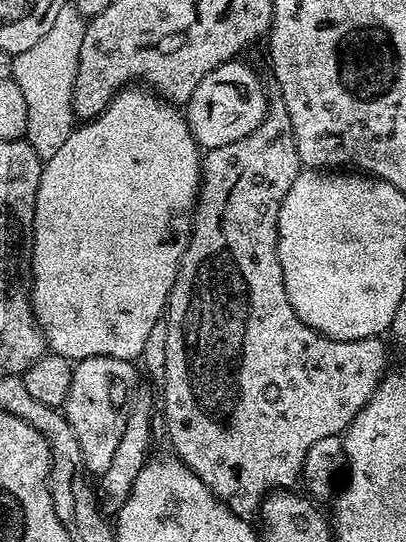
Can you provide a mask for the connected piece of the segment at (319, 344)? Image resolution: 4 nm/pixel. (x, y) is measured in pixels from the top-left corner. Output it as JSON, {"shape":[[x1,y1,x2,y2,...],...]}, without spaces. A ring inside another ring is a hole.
{"shape":[[269,92,266,115,262,119,262,123,254,131,250,131,250,135,246,135,246,139,238,139,234,143,226,143,226,147,210,149,203,154,200,162,200,191,196,199,195,210,192,214,192,231,188,235,188,246,180,260,178,275,174,279,174,287,168,296,166,318,169,323,169,330,167,332,165,381,162,386,162,392,164,392,164,421,168,424,168,437,172,440,171,452,180,458,181,463,183,463,185,467,190,471,194,471,194,475,198,475,198,479,202,479,202,483,206,483,208,490,210,490,222,504,227,505,230,511,234,511,234,515,245,519,255,518,257,514,259,514,260,502,263,501,269,493,277,489,287,489,295,486,295,481,297,484,297,482,301,480,304,471,306,451,310,447,314,447,314,443,318,443,318,439,326,439,327,437,335,437,343,434,351,421,358,415,358,411,362,411,362,407,372,398,377,386,380,385,380,378,386,371,386,366,384,366,384,345,380,337,367,337,361,341,336,341,334,338,314,331,306,323,302,323,302,319,298,319,294,307,290,307,290,299,286,295,286,287,282,279,282,263,278,263,278,211,280,210,282,199,286,199,286,191,290,191,290,187,294,187,294,179,300,172,302,172,302,166,300,156,298,155,298,147,294,143,294,127,290,127,290,111,286,111,286,103,280,97,279,92]]}

